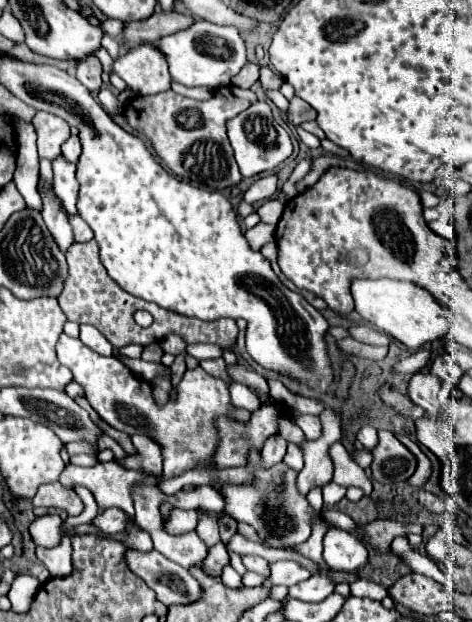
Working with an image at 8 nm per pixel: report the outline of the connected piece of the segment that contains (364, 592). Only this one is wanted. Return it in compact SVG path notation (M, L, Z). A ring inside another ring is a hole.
M359 577L355 583L351 583L351 595L355 597L369 597L373 601L381 601L383 597L387 597L387 589L369 581L369 579L363 579Z

